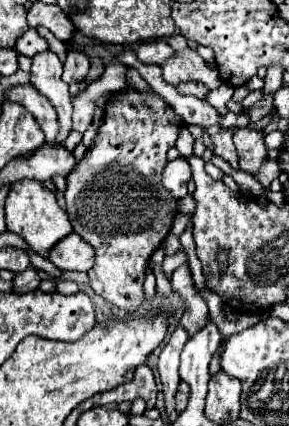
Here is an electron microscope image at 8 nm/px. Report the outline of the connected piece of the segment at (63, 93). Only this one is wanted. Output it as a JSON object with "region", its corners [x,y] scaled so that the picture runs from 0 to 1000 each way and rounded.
{"region":[[[156,117],[128,131],[114,131],[114,155],[107,155],[107,197],[170,230],[183,254],[197,258],[197,282],[204,282],[204,315],[183,333],[183,343],[204,343],[225,333],[225,324],[246,310],[246,230],[239,230],[239,207],[211,188],[211,160],[218,150],[204,146],[204,131],[176,117]]]}

